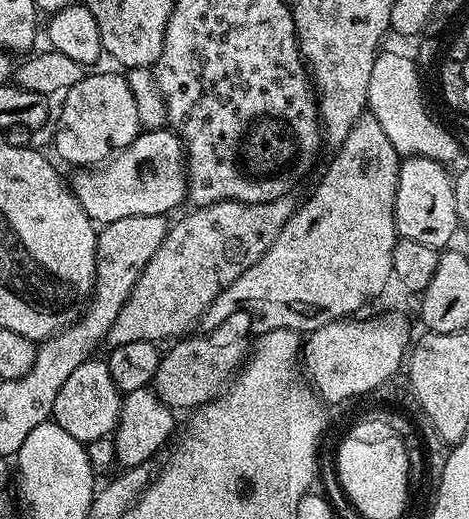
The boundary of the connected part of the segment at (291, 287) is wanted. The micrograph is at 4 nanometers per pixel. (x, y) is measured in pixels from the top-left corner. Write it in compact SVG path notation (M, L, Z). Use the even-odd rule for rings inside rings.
M366 112L355 120L347 140L336 147L337 155L329 162L321 183L313 190L313 195L305 203L298 205L285 227L279 232L275 244L239 280L235 280L207 308L199 323L202 331L214 330L235 312L247 312L250 323L258 326L261 334L272 330L295 330L312 332L323 324L331 324L340 318L358 313L360 306L368 304L385 290L385 285L393 278L391 252L395 252L398 240L395 224L395 192L397 177L401 171L403 158L397 154L390 137L383 132L373 113Z

